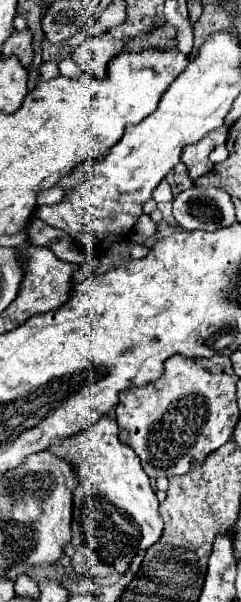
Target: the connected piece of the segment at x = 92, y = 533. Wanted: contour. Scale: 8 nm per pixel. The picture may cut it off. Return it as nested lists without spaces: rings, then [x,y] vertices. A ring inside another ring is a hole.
[[[101,417],[91,423],[87,429],[71,435],[55,439],[49,445],[49,451],[59,459],[65,459],[73,465],[75,475],[79,477],[79,485],[73,493],[73,527],[77,535],[83,535],[85,543],[81,547],[75,545],[75,539],[65,547],[65,553],[71,557],[73,567],[77,573],[93,579],[97,585],[111,585],[115,583],[127,569],[129,561],[135,551],[149,549],[163,533],[163,521],[157,513],[157,497],[149,485],[149,477],[143,473],[139,457],[135,457],[133,449],[119,441],[117,437],[117,423],[111,417]]]

